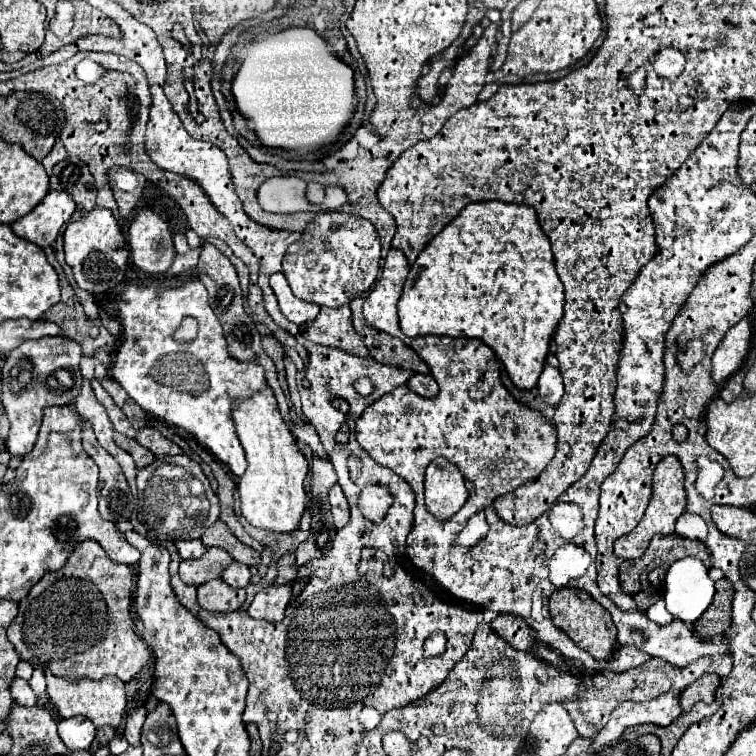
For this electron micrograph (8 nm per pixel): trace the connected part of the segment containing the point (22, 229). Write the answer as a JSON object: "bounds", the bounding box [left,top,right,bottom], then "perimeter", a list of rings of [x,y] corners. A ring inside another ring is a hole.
{"bounds":[11,190,75,248],"perimeter":[[[51,190],[27,216],[11,224],[19,238],[25,238],[41,248],[55,242],[61,226],[73,216],[75,202],[69,194]]]}

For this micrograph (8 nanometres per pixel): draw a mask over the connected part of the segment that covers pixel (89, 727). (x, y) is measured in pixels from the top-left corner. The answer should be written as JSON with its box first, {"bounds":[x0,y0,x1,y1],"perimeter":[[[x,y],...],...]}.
{"bounds":[59,716,95,750],"perimeter":[[[73,716],[59,722],[59,736],[71,750],[89,750],[95,738],[95,726],[85,716]]]}

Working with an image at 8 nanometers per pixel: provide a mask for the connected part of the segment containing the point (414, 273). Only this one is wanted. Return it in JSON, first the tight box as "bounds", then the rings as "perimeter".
{"bounds":[397,200,563,390],"perimeter":[[[493,200],[465,206],[461,214],[425,246],[411,266],[397,308],[403,334],[479,338],[499,356],[511,382],[521,390],[531,390],[537,386],[539,374],[545,368],[549,340],[563,318],[563,304],[563,282],[557,276],[551,244],[537,222],[535,210],[525,204]]]}

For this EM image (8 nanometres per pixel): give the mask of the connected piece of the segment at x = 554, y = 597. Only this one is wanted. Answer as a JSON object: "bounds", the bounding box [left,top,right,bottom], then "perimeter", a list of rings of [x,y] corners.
{"bounds":[549,588,617,660],"perimeter":[[[577,588],[555,590],[549,598],[549,610],[553,624],[561,628],[579,648],[587,650],[595,660],[611,658],[617,644],[617,630],[613,626],[611,614],[599,602],[595,602],[585,590],[577,590]]]}

